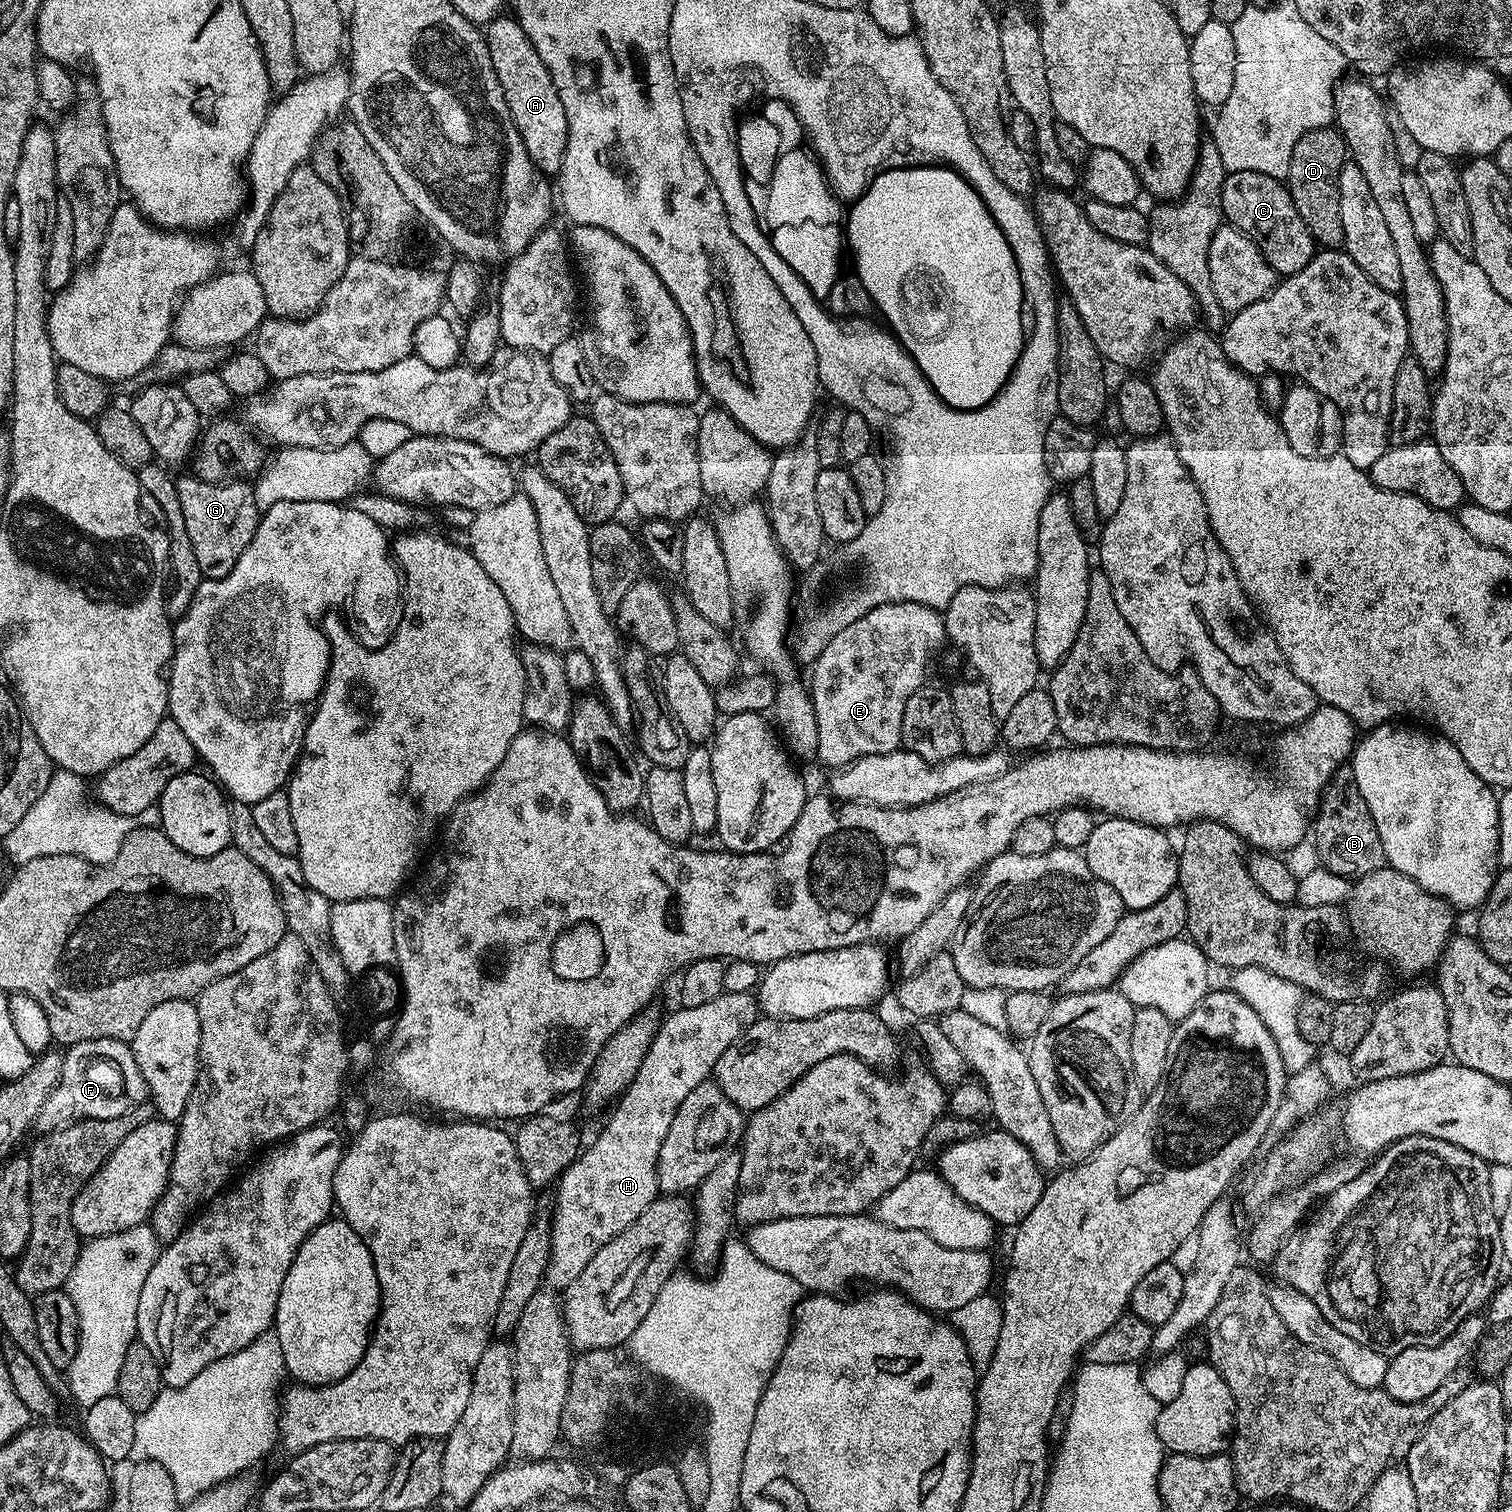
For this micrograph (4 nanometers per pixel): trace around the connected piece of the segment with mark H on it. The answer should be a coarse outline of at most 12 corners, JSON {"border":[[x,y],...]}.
{"border":[[752,992],[663,1017],[554,1188],[563,1290],[656,1201],[690,1090],[758,1019]]}

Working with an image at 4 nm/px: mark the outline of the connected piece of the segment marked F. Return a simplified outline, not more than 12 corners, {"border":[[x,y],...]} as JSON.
{"border":[[131,1043],[63,1053],[34,1128],[109,1120],[149,1099]]}

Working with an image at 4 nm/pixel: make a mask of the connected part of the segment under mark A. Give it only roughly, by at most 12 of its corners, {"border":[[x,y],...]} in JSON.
{"border":[[516,17],[486,39],[510,118],[541,172],[559,173],[566,110]]}

